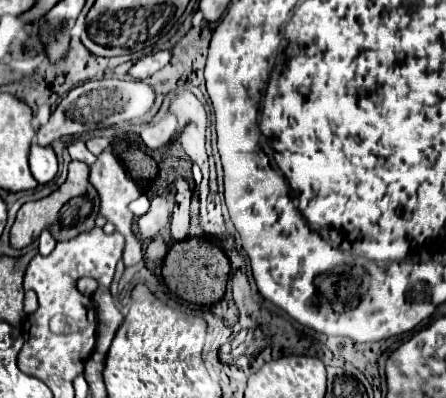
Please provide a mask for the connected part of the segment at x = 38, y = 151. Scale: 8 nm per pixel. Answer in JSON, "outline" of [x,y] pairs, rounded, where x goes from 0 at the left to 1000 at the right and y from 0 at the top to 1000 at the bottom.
{"outline":[[[76,357],[67,367],[67,427],[90,462],[112,457],[130,432],[130,402],[121,377],[112,367],[90,367]]]}

